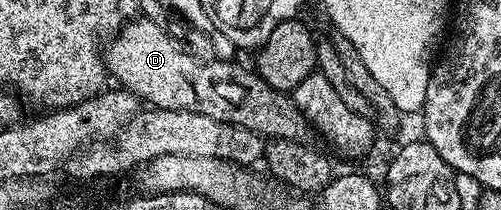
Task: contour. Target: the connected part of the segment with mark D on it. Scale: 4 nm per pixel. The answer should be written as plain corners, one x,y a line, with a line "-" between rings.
139,16
123,25
119,33
109,38
104,49
104,60
109,74
118,80
117,84
126,92
134,94
147,106
172,111
192,111
196,115
208,115
208,119
220,119
224,123
232,123
236,127
244,127
258,134
263,139
292,139
305,142
308,122
304,114
298,110
290,93
281,93
279,89
268,87
264,79
258,76
253,68
245,69
237,65
237,60
200,61
193,52
182,49
183,42
166,32
163,25
149,17

